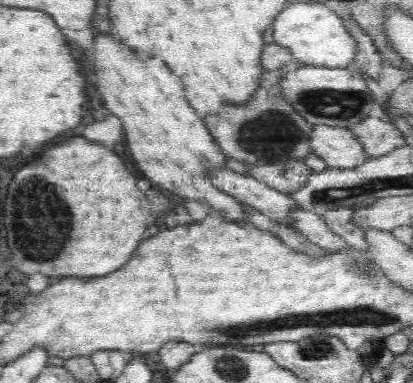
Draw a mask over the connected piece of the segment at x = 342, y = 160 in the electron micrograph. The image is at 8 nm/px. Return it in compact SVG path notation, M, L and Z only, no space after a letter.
M314 125L308 141L312 152L322 158L330 169L354 168L368 159L364 145L348 127Z

